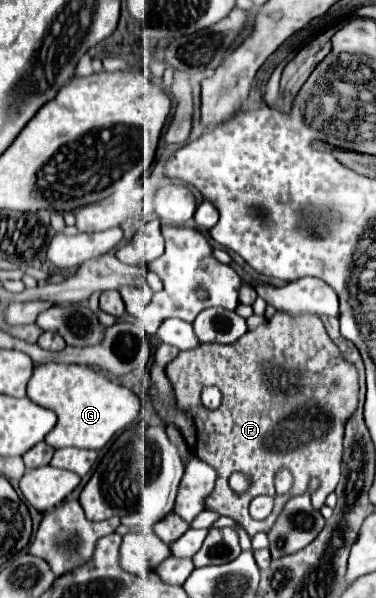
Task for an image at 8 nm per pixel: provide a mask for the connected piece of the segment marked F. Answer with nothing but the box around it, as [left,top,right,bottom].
[165,312,359,536]

